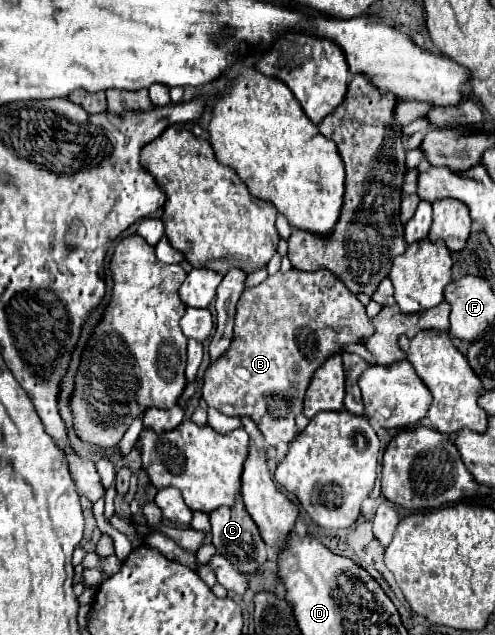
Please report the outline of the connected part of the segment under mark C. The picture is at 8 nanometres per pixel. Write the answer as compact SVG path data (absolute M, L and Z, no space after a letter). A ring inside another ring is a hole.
M240 496L236 500L234 508L218 508L210 514L210 524L212 524L212 544L216 550L230 562L234 564L240 572L244 574L260 574L264 572L264 562L266 562L266 544L260 538L260 532L246 512Z

